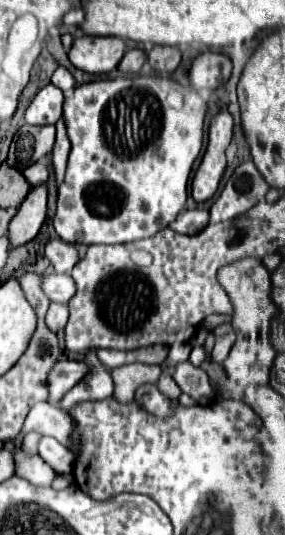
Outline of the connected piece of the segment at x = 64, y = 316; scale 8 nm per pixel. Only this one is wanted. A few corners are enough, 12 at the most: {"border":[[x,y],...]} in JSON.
{"border":[[51,303],[47,327],[61,331],[69,319],[67,303]]}

